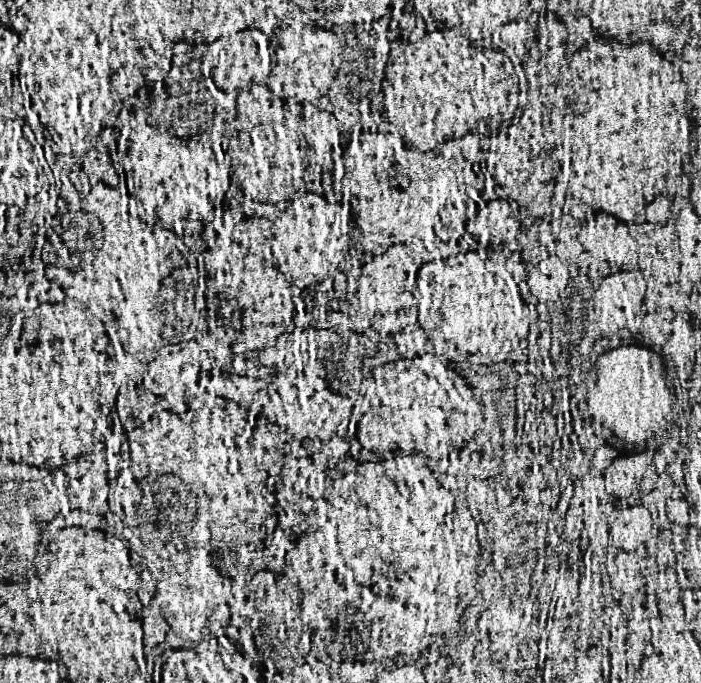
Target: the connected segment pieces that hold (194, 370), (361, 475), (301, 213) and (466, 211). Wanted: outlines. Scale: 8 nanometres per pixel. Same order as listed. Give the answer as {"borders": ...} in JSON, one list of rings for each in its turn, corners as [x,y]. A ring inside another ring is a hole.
{"borders":[[[[194,339],[164,345],[158,349],[154,359],[148,363],[146,371],[142,373],[142,385],[144,385],[144,389],[148,389],[150,393],[156,395],[158,405],[162,409],[166,409],[174,415],[182,415],[188,411],[194,395],[202,393],[208,383],[210,375],[202,369],[200,361],[202,361],[202,353],[200,353],[200,347]]],[[[398,453],[386,461],[364,463],[356,471],[350,471],[338,477],[320,497],[302,497],[298,505],[308,523],[308,531],[304,531],[298,537],[290,553],[290,571],[302,595],[299,601],[300,619],[312,632],[314,639],[320,641],[324,653],[330,659],[334,661],[342,661],[342,659],[382,661],[382,659],[392,659],[396,655],[414,658],[428,651],[436,635],[446,637],[460,629],[464,611],[472,603],[479,587],[478,561],[481,557],[481,550],[477,537],[477,523],[468,513],[464,501],[458,495],[444,489],[436,481],[432,469],[426,467],[416,453]]],[[[304,193],[296,197],[278,219],[272,243],[272,265],[290,285],[310,289],[336,273],[340,261],[352,247],[352,227],[354,219],[348,205],[330,205],[316,193]]],[[[364,131],[358,139],[350,141],[342,149],[342,155],[333,163],[331,176],[334,193],[341,194],[341,200],[348,201],[356,215],[358,245],[362,253],[376,257],[382,255],[390,245],[402,243],[416,263],[438,261],[454,250],[460,235],[466,233],[468,217],[477,214],[483,185],[483,180],[472,171],[470,163],[462,157],[460,147],[454,141],[446,141],[436,149],[436,153],[420,153],[410,151],[398,135],[370,131]]]]}

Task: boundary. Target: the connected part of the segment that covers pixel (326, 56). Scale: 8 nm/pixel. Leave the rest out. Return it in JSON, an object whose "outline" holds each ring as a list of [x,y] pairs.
{"outline":[[[282,19],[272,31],[272,47],[276,49],[276,65],[266,85],[284,103],[316,103],[330,89],[342,55],[342,47],[332,31],[310,27],[296,19]]]}

